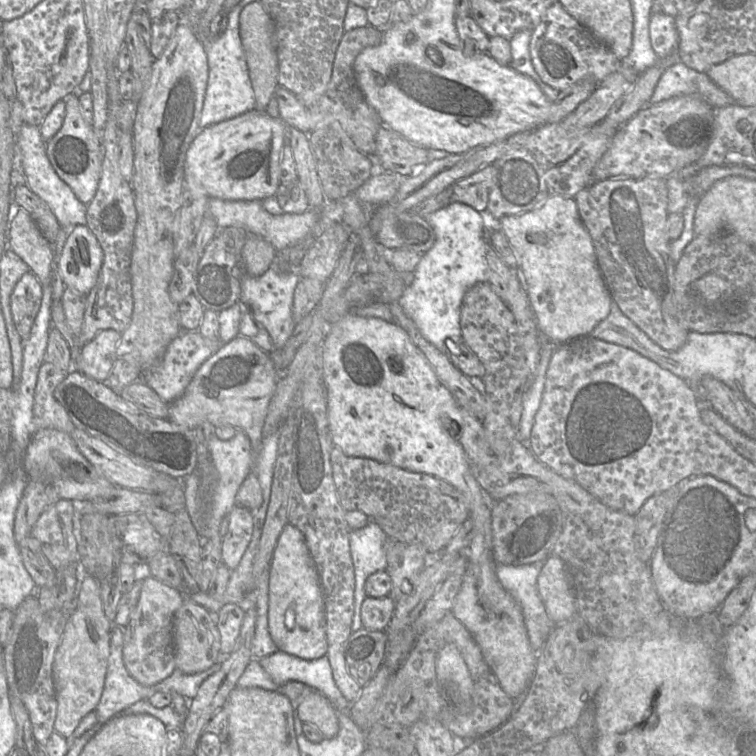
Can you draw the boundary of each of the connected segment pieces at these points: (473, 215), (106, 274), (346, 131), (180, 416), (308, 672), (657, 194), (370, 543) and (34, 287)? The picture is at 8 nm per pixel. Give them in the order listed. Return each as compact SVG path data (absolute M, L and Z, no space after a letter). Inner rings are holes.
M455 202L423 218L433 227L436 241L429 251L421 255L413 271L414 279L403 293L399 303L422 336L446 355L450 351L447 341L454 339L464 342L460 327L460 310L466 292L477 282L485 281L488 276L486 260L488 242L484 239L484 213L463 203Z
M103 143L104 159L98 188L91 202L86 205L86 226L97 238L103 250L103 263L96 284L85 296L85 313L80 334L75 338L76 345L80 348L89 343L99 332L115 330L122 333L131 322L133 313L133 295L131 282L131 259L134 242L134 231L137 223L137 212L134 204L131 178L133 166L129 177L125 177L118 165L117 143Z
M370 24L345 31L336 50L331 79L322 96L313 105L305 106L291 92L278 86L273 95L278 103L278 118L289 127L306 133L337 122L342 133L352 143L353 149L372 156L375 152L377 132L383 124L377 112L367 103L359 89L353 65L357 55L367 47L378 45L382 36L383 29Z
M237 336L209 357L195 372L184 393L169 403L167 419L196 429L205 423L214 427L232 426L244 432L254 452L258 452L263 440L262 429L271 398L280 373L274 367L270 354L248 338Z
M277 651L261 658L259 664L278 685L297 681L315 688L337 711L345 712L351 705L337 687L329 659L326 656L315 660L305 660Z
M611 177L595 180L574 196L580 218L588 230L595 248L597 263L612 300L623 314L639 327L652 341L668 351L683 347L688 330L675 318L663 312L668 293L673 294L675 264L671 259L667 234L668 189L662 177Z
M368 518L368 524L363 528L350 531L350 550L355 572L355 591L354 591L354 605L355 611L352 621L353 632L361 630L363 624L361 621L361 606L367 597L365 592L365 583L368 577L377 571L386 570L387 568L387 545L390 538L381 529L381 527Z
M30 271L20 278L12 291L10 299L12 320L24 340L29 338L42 298L42 285Z

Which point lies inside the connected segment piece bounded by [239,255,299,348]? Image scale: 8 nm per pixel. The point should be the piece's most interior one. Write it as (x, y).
(269, 298)

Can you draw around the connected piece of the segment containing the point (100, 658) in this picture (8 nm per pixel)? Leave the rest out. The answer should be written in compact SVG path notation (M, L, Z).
M80 563L77 571L78 592L73 610L56 650L52 674L57 696L57 714L54 730L65 739L71 739L82 719L94 712L100 701L108 658L113 623L104 612L96 580Z

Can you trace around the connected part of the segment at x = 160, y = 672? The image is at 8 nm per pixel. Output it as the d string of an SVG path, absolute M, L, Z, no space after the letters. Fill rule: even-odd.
M152 576L142 579L139 601L123 628L123 661L129 674L144 686L153 686L168 678L177 668L173 638L176 611L186 600L186 594Z

